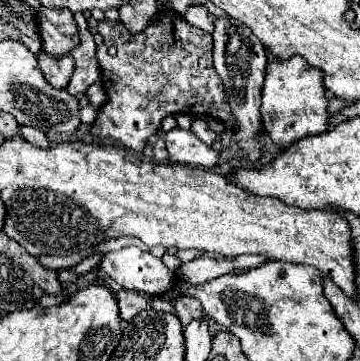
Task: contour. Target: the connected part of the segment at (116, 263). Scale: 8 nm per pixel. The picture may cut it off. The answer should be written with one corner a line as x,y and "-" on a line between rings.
128,246
104,256
104,272
120,286
146,294
162,294
172,288
174,274
160,258
136,246

